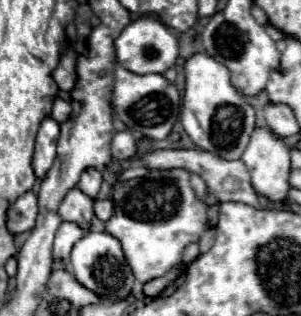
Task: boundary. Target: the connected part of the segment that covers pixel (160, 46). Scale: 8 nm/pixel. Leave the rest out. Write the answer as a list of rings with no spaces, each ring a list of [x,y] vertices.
[[[143,16],[135,22],[131,22],[115,40],[115,52],[117,52],[117,62],[123,64],[127,70],[135,74],[163,74],[167,68],[171,68],[177,60],[177,38],[167,30],[165,24],[161,24],[155,18]]]

